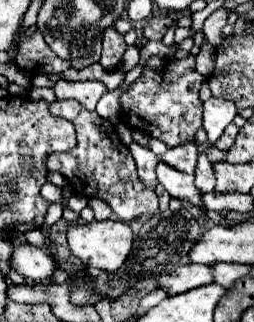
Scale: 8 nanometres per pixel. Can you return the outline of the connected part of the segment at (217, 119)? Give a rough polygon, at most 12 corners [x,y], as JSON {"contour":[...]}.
{"contour":[[207,99],[203,129],[215,143],[235,115],[233,101]]}

